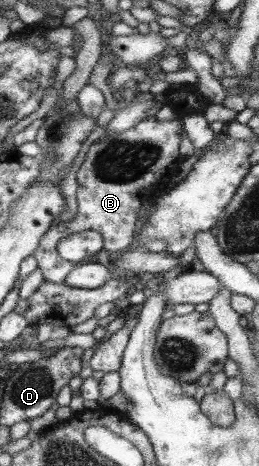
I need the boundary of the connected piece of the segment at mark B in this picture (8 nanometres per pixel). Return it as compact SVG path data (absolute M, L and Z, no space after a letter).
M152 115L124 132L106 132L92 143L76 173L77 214L71 220L60 221L50 227L41 240L41 246L33 254L46 282L65 284L73 271L74 265L62 260L56 247L62 239L74 232L100 231L104 237L104 249L112 255L114 252L126 251L134 243L140 209L138 199L163 190L180 171L178 163L182 161L182 155L178 151L178 145L183 129L180 118L181 115L177 115L172 121L160 122Z

